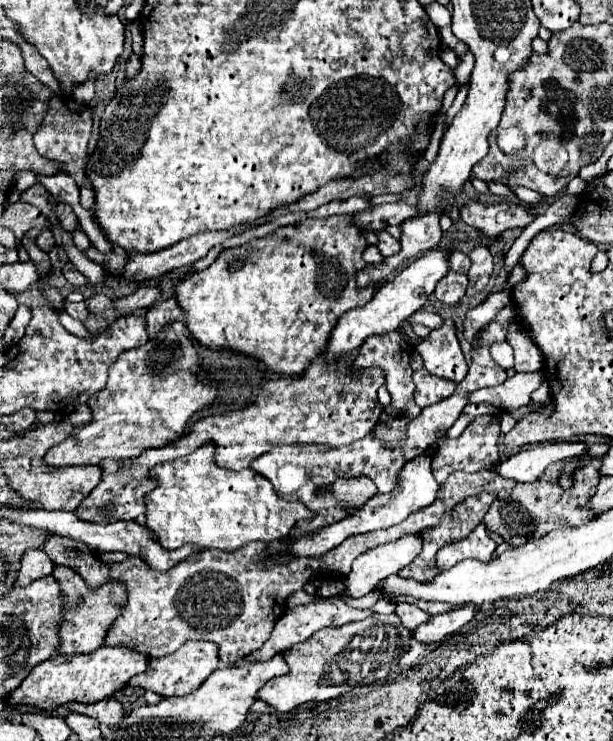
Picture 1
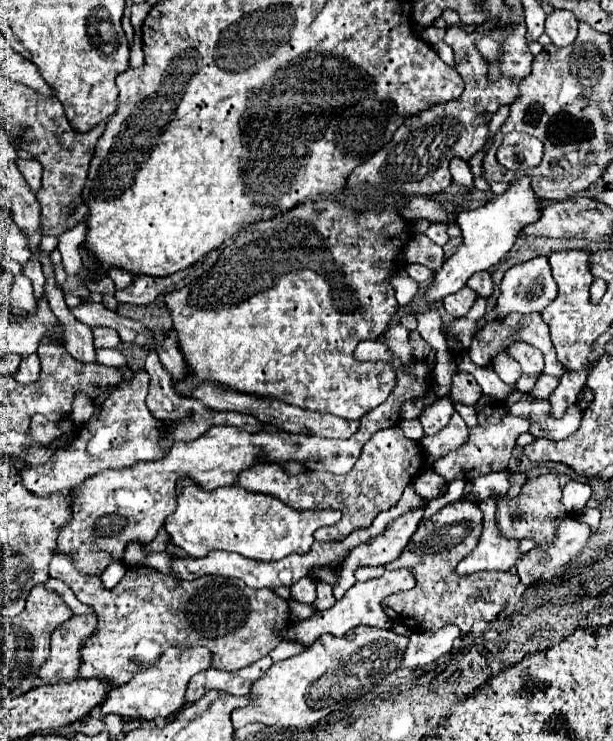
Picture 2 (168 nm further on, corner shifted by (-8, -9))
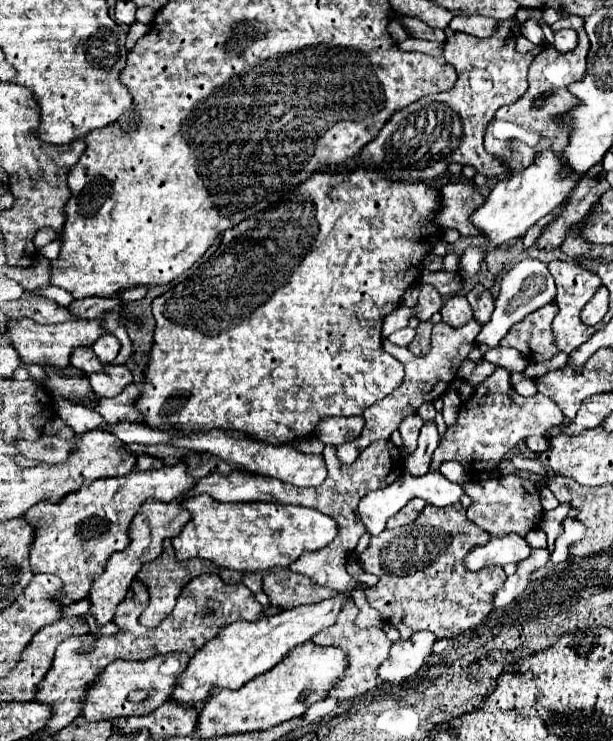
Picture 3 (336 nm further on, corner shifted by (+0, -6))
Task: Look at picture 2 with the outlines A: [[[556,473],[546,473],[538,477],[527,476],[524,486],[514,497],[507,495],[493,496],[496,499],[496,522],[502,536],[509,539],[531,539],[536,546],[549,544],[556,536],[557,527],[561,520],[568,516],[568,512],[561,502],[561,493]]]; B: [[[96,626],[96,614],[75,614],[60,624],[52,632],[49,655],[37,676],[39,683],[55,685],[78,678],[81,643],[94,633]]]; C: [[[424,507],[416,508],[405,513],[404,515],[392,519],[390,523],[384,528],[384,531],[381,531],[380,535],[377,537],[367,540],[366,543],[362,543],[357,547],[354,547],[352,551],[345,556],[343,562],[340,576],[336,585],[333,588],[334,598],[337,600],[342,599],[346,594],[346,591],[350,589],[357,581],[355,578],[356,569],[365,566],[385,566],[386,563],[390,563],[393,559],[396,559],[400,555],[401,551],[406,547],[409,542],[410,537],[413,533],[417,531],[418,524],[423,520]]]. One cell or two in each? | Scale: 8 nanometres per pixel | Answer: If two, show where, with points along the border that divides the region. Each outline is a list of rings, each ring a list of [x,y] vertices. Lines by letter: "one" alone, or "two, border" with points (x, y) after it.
A: one
B: one
C: one

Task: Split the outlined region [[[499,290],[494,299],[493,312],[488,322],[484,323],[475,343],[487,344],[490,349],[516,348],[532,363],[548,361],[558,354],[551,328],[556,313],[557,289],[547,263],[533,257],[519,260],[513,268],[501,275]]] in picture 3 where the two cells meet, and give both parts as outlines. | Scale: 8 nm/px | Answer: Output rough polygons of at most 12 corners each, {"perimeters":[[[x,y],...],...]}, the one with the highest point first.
{"perimeters":[[[547,263],[503,273],[493,312],[475,340],[499,347],[513,325],[555,303]],[[555,303],[508,330],[499,347],[532,363],[559,352],[551,328]]]}

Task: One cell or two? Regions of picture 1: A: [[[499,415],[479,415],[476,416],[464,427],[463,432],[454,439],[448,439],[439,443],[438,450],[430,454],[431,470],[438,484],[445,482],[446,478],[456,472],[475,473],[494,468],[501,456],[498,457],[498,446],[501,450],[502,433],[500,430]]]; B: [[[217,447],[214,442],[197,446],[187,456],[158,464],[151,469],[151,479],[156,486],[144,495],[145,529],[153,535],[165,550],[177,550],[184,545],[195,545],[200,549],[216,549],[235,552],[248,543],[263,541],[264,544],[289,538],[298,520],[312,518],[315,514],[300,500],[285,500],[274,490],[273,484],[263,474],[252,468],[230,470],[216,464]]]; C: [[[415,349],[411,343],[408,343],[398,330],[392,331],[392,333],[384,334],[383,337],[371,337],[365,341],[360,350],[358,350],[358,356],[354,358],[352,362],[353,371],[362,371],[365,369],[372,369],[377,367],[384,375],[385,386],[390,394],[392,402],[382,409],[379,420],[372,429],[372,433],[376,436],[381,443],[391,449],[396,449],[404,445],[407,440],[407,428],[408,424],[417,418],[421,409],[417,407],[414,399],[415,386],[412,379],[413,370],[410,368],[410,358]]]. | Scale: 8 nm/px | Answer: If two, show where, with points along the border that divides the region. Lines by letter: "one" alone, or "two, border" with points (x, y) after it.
A: one
B: one
C: one

